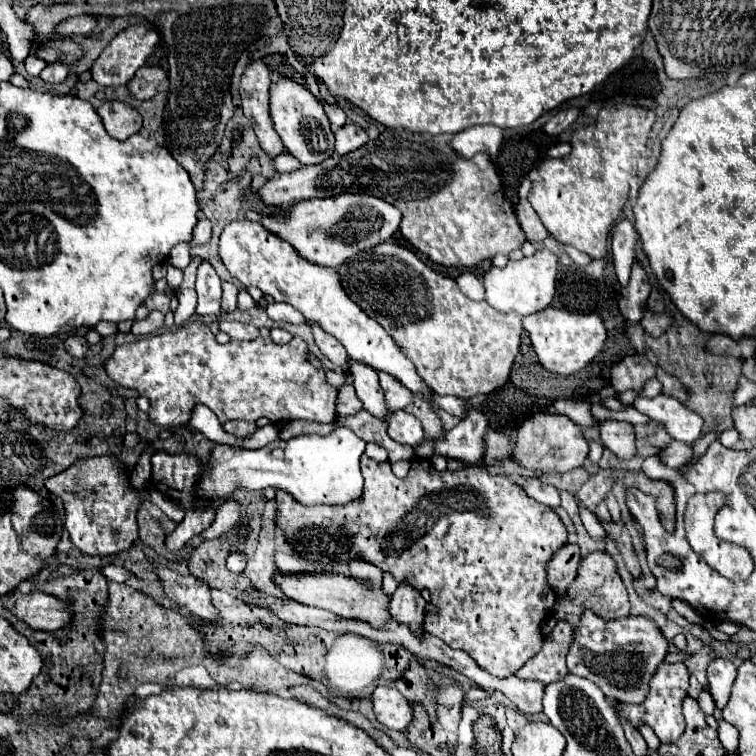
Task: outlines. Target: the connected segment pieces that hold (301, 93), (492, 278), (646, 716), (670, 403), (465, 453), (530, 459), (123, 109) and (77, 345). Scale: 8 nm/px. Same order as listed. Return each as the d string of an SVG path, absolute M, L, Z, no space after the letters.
M278 77L278 81L274 81L270 87L270 115L284 147L302 165L322 163L334 153L334 135L330 129L330 121L324 113L324 107L304 85L294 83L286 77Z
M542 249L536 251L532 257L524 257L520 261L508 261L506 267L498 269L492 267L484 273L484 301L498 309L498 311L516 311L520 315L530 315L530 313L538 313L542 309L546 309L554 297L556 291L556 255Z
M662 663L650 681L650 693L642 705L624 705L618 701L614 701L614 705L618 705L622 709L622 713L632 721L634 727L638 727L638 723L644 721L654 729L654 733L658 735L660 741L670 743L670 741L676 741L684 731L682 699L686 697L686 689L688 689L686 665L684 663Z
M658 395L652 399L638 397L632 405L642 415L660 423L676 441L694 443L702 435L702 417L670 395Z
M470 411L460 423L444 433L440 441L436 441L434 455L442 457L454 457L462 459L468 465L482 465L484 455L484 433L486 433L488 421L482 415L482 411Z
M540 411L534 413L532 417L520 421L516 427L516 439L514 439L514 457L512 461L538 473L538 475L548 475L548 473L566 473L582 465L582 461L588 455L588 441L584 439L582 431L578 425L556 413Z
M104 101L98 109L98 115L102 117L104 129L114 139L128 139L142 129L140 113L122 101Z
M70 335L64 341L64 345L66 345L68 353L74 357L84 357L88 351L88 341L86 341L86 337L80 337L80 335Z

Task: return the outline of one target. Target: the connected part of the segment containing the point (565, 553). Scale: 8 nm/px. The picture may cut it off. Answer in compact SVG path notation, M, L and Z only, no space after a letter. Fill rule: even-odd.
M566 543L560 551L556 551L552 555L552 559L548 561L548 567L546 567L548 585L554 589L556 595L565 594L574 581L578 561L580 561L580 549L578 549L578 545L570 545L570 543Z

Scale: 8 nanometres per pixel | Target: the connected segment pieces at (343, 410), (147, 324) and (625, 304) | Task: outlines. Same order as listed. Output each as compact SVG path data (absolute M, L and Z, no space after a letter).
M350 383L342 385L340 391L338 391L338 399L336 399L336 411L338 415L352 415L352 413L358 413L362 407L360 407L360 401L356 401L356 393L352 389Z
M150 311L150 315L142 321L134 321L132 325L132 333L136 337L144 337L144 335L152 335L156 333L164 323L164 315L160 311Z
M634 261L632 273L630 273L630 285L622 290L622 299L618 301L620 313L628 323L632 325L640 323L642 307L646 305L648 295L650 295L650 281L648 281L646 269L642 263Z

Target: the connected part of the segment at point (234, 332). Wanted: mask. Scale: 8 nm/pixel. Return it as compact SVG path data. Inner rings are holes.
M218 321L218 329L228 333L232 339L256 339L258 329L248 323L238 323L238 321Z

